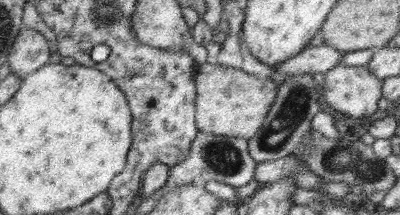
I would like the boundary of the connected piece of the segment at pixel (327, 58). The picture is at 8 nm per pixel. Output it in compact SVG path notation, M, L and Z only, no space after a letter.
M307 46L303 52L299 52L297 56L289 58L289 60L273 66L273 70L277 70L283 74L291 73L293 75L301 73L317 73L325 75L331 68L339 65L341 56L345 52L331 48L329 46L317 46L316 48Z

